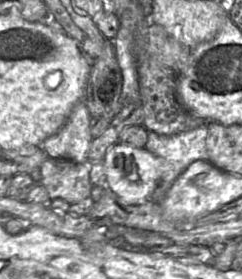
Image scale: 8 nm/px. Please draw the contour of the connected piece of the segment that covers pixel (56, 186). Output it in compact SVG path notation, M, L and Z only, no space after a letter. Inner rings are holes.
M48 157L40 166L40 184L44 186L50 199L62 198L70 205L90 197L93 185L90 182L89 171L91 163L77 163L66 159Z

